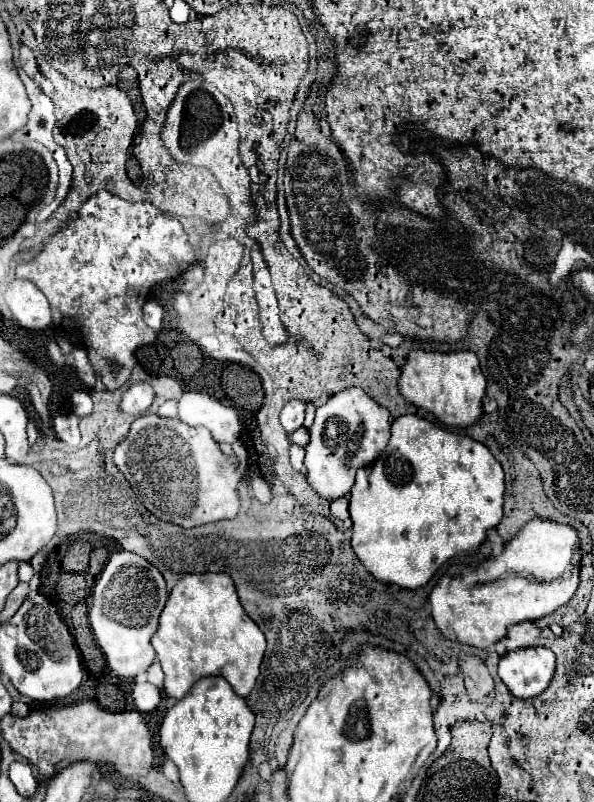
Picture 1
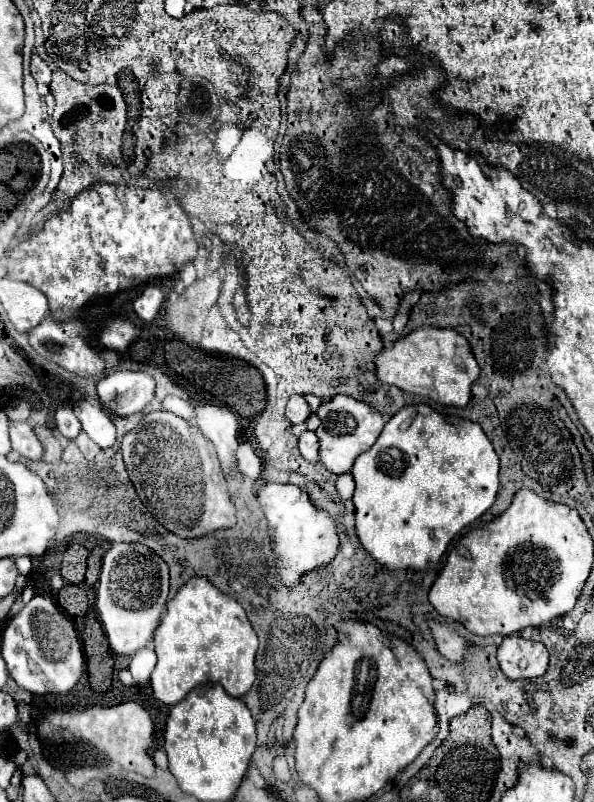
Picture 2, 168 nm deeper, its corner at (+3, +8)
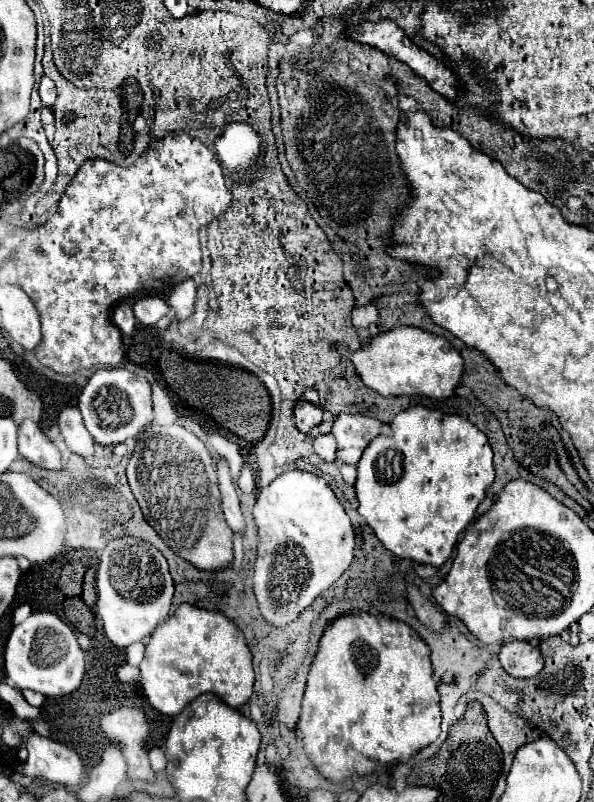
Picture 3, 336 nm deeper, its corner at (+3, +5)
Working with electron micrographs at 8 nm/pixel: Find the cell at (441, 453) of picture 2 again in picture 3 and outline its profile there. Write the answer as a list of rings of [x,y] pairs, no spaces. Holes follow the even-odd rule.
[[[412,406],[400,412],[394,422],[370,442],[356,468],[358,512],[378,540],[396,556],[430,566],[442,566],[450,558],[460,532],[474,520],[476,508],[484,498],[488,484],[494,480],[492,448],[486,436],[458,414],[444,414],[424,406]]]

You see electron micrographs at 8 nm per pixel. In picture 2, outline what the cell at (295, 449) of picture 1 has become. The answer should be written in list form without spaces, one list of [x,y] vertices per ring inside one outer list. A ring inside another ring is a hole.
[[[304,431],[298,437],[298,451],[306,461],[318,461],[318,437],[312,431]]]

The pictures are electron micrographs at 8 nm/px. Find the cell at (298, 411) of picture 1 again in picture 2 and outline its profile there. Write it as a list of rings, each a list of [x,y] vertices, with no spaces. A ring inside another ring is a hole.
[[[292,395],[288,399],[288,405],[286,405],[286,419],[290,423],[304,423],[310,415],[310,407],[306,403],[306,399],[302,395]]]

